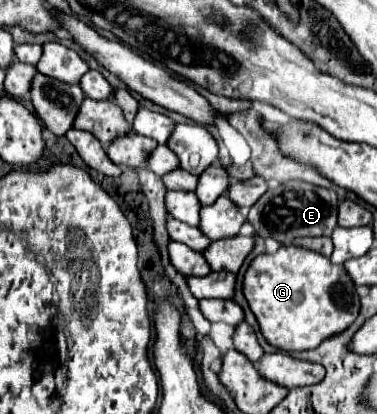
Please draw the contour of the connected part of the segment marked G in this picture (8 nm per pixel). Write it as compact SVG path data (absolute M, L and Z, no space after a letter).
M282 244L274 254L256 256L244 274L242 292L266 342L286 352L318 346L324 338L348 328L360 310L354 282L344 268L294 244Z

